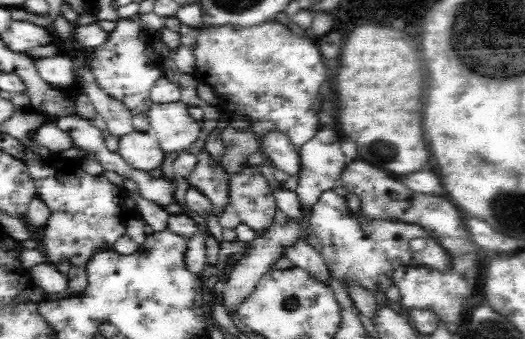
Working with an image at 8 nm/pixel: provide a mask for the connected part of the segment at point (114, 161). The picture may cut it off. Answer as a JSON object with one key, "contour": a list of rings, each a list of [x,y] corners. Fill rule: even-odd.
{"contour":[[[74,114],[74,116],[66,116],[66,118],[58,118],[58,120],[54,120],[54,122],[58,124],[58,130],[62,130],[62,132],[68,134],[68,138],[72,140],[72,148],[82,150],[82,152],[86,154],[84,158],[88,158],[88,160],[92,160],[92,162],[98,162],[104,170],[116,172],[116,174],[122,176],[122,178],[132,178],[132,180],[138,184],[142,196],[148,198],[148,200],[152,200],[154,204],[158,204],[158,206],[162,206],[162,208],[164,208],[164,206],[170,206],[170,200],[174,198],[176,186],[174,186],[170,180],[166,180],[166,178],[154,180],[154,178],[150,178],[148,172],[142,172],[142,170],[136,170],[136,168],[128,166],[126,160],[120,156],[120,152],[110,152],[110,150],[108,150],[108,146],[106,146],[108,134],[102,132],[100,128],[92,126],[92,122],[90,122],[88,118],[82,118],[82,116],[76,116],[76,114]]]}

